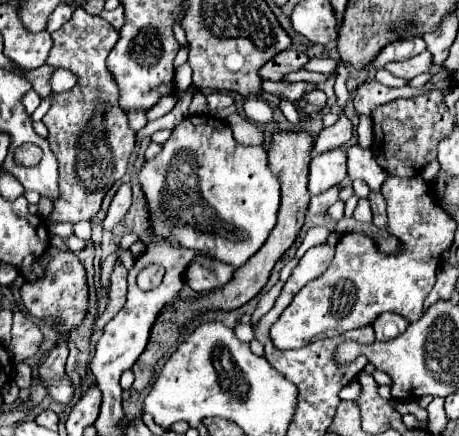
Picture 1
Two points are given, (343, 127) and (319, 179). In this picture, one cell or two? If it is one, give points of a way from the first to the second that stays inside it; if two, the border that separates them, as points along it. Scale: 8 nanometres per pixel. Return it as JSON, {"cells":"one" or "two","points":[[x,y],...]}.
{"cells":"two","points":[[318,153],[324,153],[328,150],[333,150],[334,148],[344,147]]}

